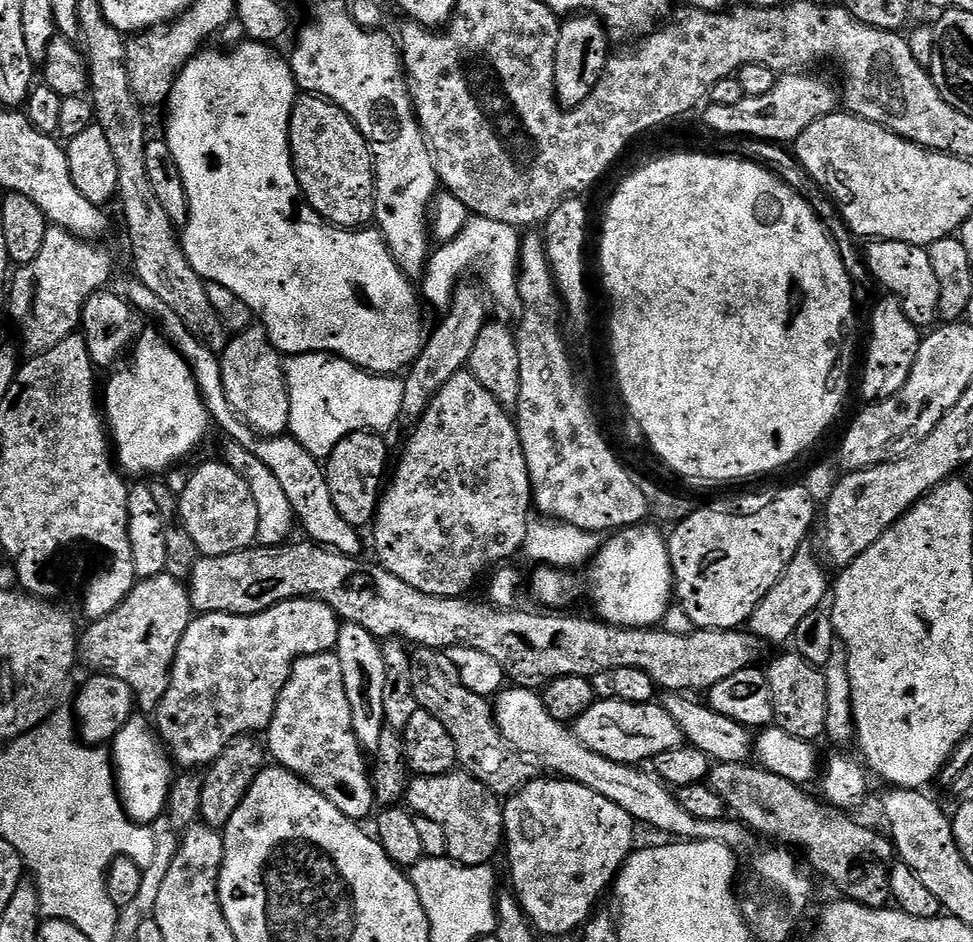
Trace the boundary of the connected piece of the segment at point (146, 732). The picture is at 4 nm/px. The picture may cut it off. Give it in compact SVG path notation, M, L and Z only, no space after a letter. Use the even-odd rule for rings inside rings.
M132 715L126 726L122 726L122 730L118 730L116 737L110 741L110 751L116 774L116 791L125 814L138 824L155 824L156 819L165 815L174 779L173 761L155 723L147 715Z

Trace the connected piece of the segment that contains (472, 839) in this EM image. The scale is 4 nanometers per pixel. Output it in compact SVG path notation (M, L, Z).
M463 770L409 779L406 804L417 817L425 816L442 826L446 836L447 859L458 864L492 864L496 851L499 848L501 851L505 843L504 806L501 797Z

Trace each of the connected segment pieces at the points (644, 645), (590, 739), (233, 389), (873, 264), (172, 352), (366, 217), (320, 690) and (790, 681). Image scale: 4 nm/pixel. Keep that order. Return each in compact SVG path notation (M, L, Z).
M307 538L301 541L301 544L288 542L283 546L253 546L229 556L200 556L186 577L193 609L200 614L225 612L235 616L253 616L270 610L284 600L320 600L330 606L330 610L334 610L343 623L362 626L362 630L370 630L370 634L374 634L381 642L399 638L409 645L421 644L419 647L424 650L447 650L455 644L482 650L482 654L490 654L490 658L502 666L505 677L513 685L533 690L543 689L544 685L558 678L591 678L606 670L623 670L625 666L630 666L630 670L646 670L657 689L665 693L700 694L718 686L722 678L730 678L730 674L738 674L738 670L753 667L762 649L762 642L751 632L735 628L705 628L695 630L688 636L679 636L659 627L619 628L605 624L599 618L583 620L580 616L560 616L564 614L556 610L516 612L497 608L488 602L479 604L473 598L422 594L422 590L414 590L414 586L390 574L390 570L378 562L367 564L360 556L347 556L336 548L323 548L321 544L314 544Z
M597 699L596 703L578 718L574 725L577 738L590 750L602 754L607 760L633 766L650 762L666 750L674 750L685 743L682 730L674 718L659 703L631 704L621 700Z
M253 326L244 332L235 333L229 339L220 356L222 366L222 384L226 386L226 398L241 420L245 420L261 436L282 436L288 432L290 422L290 394L288 378L284 375L285 361L282 354L273 346L272 339L263 327Z
M873 240L867 246L869 247L868 268L872 271L873 278L885 288L883 291L895 296L904 305L910 322L914 322L917 328L931 329L938 320L940 287L938 286L938 278L934 278L934 266L930 266L930 254L927 248L919 248L913 244L894 242L893 240Z
M159 331L156 332L139 333L130 352L132 365L121 372L113 371L108 385L105 388L103 385L102 388L102 411L106 417L111 443L114 445L114 456L119 467L129 477L136 476L132 478L148 478L144 476L156 476L159 472L170 471L175 464L182 463L207 438L208 428L210 429L208 410L200 396L190 366L185 362L183 354Z
M299 93L291 110L288 136L296 180L311 208L336 228L358 230L369 225L376 212L375 157L352 119L338 105L322 96Z
M335 651L319 652L313 656L304 656L296 662L292 668L290 678L286 682L286 686L282 690L282 694L278 698L278 706L276 713L272 719L272 724L266 729L266 748L277 765L286 770L290 770L296 776L302 777L310 786L314 786L314 790L318 790L327 800L334 802L334 806L338 806L338 810L342 810L342 814L346 814L350 819L357 822L364 822L368 815L373 815L372 808L377 807L375 790L373 788L372 777L370 775L370 760L366 755L363 746L358 742L358 738L354 734L354 726L352 725L352 715L350 714L350 698L346 698L346 682L342 682L342 662L338 662Z
M788 650L766 668L770 682L770 698L774 706L774 724L794 738L816 742L825 735L826 726L826 678L823 671L815 668L795 650Z

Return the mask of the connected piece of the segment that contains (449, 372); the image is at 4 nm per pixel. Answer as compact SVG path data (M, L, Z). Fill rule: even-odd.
M464 282L459 285L457 291L452 293L451 301L443 313L440 325L431 329L430 335L425 339L424 349L407 369L403 377L404 393L402 394L402 410L400 420L408 423L408 426L415 425L417 420L432 404L432 399L454 378L454 374L465 371L468 366L470 354L474 354L474 342L478 342L478 334L482 334L484 325L489 319L487 308L490 300L486 295L486 288L483 283L468 284ZM488 316L488 317L487 317Z

